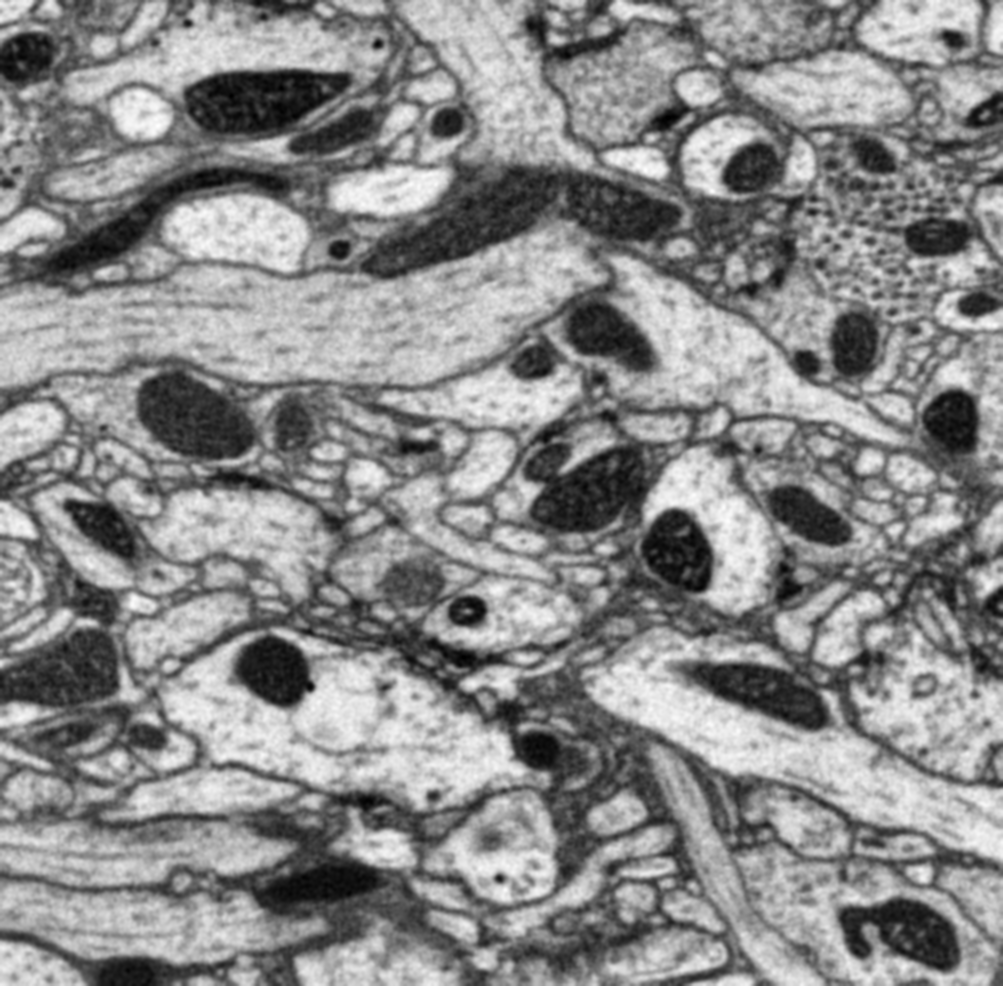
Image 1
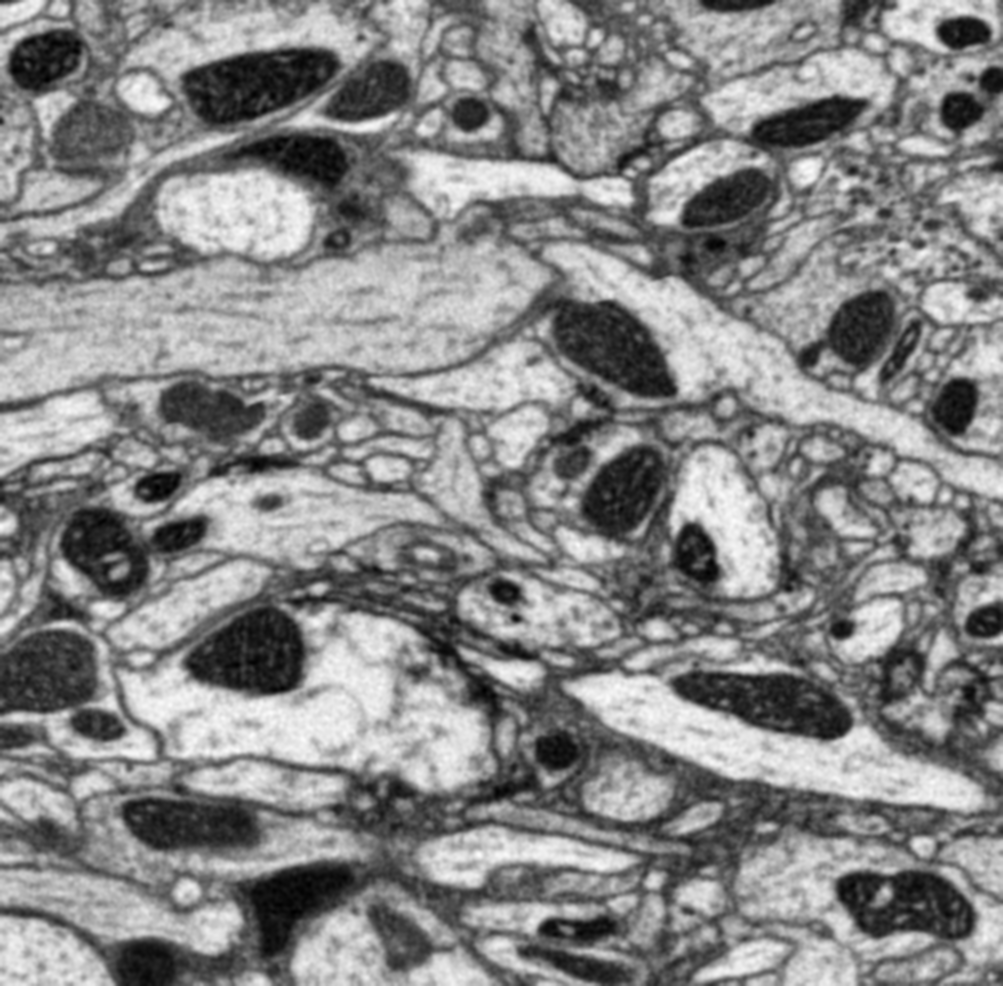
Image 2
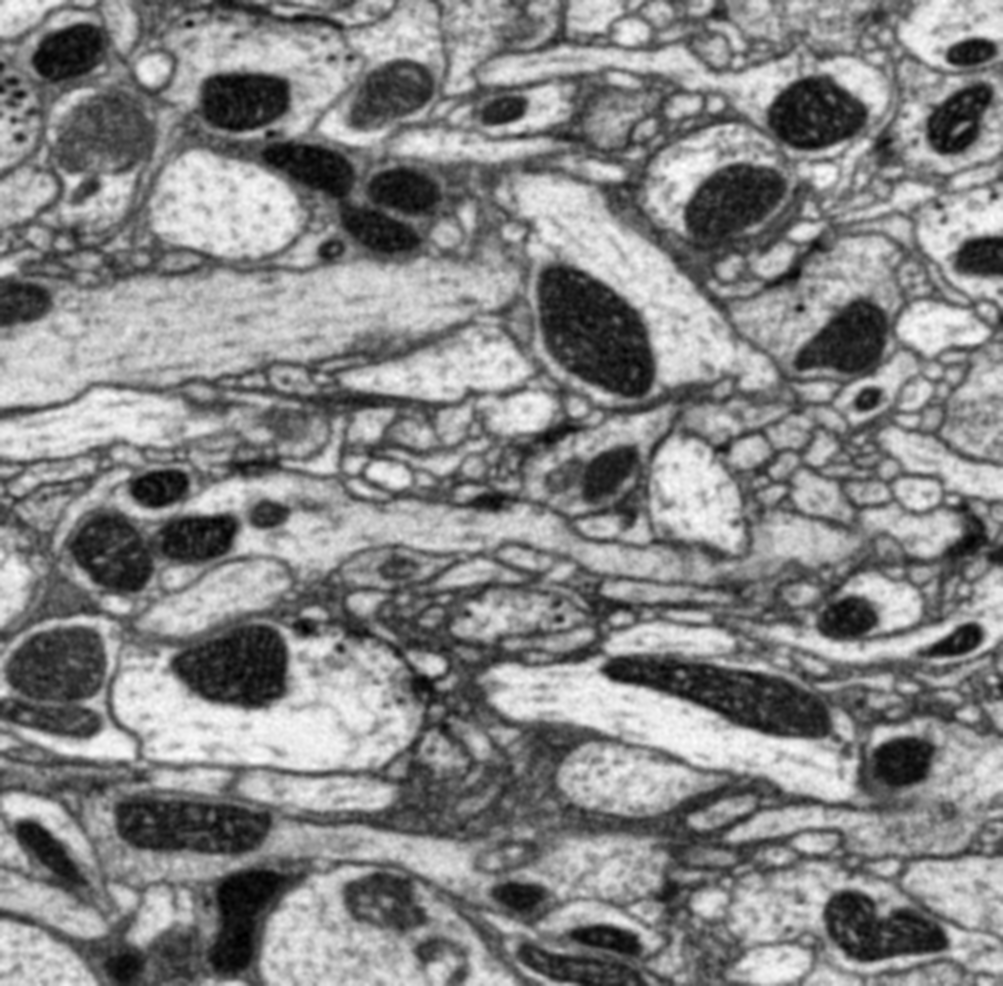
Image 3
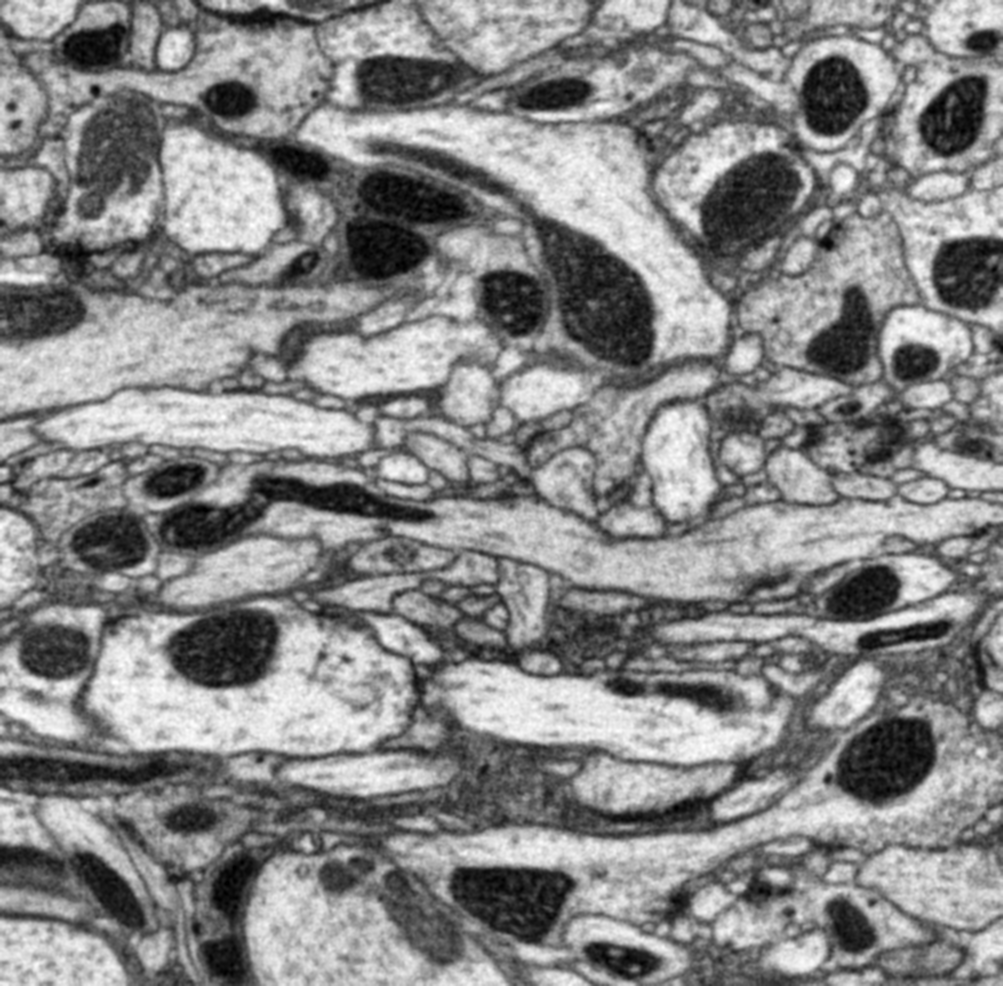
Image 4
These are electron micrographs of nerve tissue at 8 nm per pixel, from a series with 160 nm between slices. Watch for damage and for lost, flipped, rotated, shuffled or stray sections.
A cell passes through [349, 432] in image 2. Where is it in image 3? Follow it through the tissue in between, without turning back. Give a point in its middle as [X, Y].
[368, 424]

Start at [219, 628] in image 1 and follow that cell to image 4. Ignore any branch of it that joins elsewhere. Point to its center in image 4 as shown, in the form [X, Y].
[257, 566]

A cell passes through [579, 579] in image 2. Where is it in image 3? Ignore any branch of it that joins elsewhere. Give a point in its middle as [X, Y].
[464, 575]

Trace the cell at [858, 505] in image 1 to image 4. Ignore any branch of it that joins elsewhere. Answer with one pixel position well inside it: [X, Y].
[802, 483]

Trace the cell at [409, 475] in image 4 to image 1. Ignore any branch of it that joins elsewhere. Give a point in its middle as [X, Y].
[365, 479]

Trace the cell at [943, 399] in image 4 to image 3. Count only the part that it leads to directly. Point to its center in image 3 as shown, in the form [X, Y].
[916, 394]

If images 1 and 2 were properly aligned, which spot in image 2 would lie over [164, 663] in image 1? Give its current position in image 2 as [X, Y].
[138, 664]

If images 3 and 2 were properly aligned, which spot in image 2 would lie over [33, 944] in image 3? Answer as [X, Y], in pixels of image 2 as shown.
[65, 943]

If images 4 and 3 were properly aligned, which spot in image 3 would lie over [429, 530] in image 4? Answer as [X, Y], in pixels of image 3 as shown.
[417, 538]

